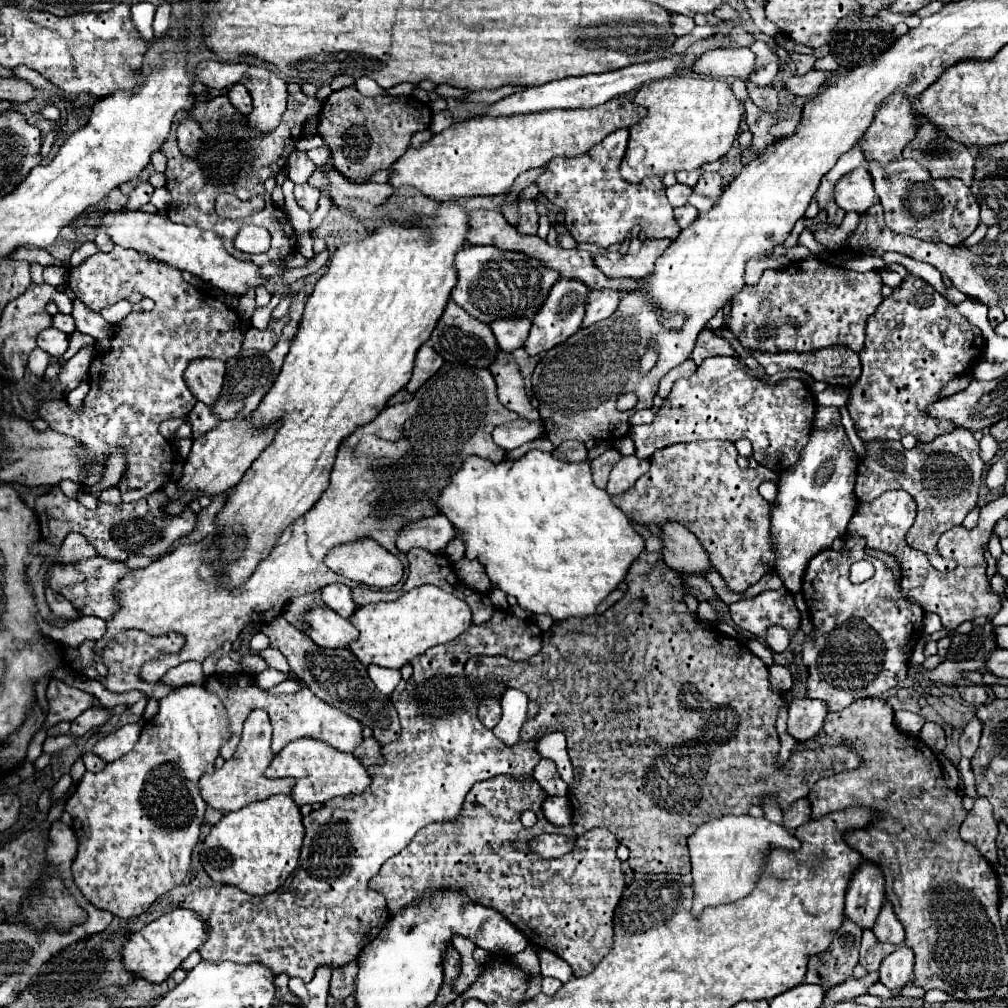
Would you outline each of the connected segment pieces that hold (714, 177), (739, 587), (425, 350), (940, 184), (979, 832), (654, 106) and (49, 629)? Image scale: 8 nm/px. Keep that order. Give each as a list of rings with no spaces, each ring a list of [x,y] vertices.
[[[702,172],[698,184],[694,186],[694,192],[700,196],[710,198],[712,202],[720,200],[723,193],[722,178],[718,172]]]
[[[706,440],[706,442],[686,442],[660,448],[650,458],[650,470],[644,474],[628,492],[612,498],[612,502],[636,524],[646,528],[660,528],[668,522],[678,522],[686,526],[704,546],[710,562],[720,572],[720,576],[732,586],[734,592],[744,592],[748,586],[756,584],[762,576],[770,574],[776,564],[770,538],[770,510],[772,504],[758,494],[758,486],[763,481],[777,482],[778,475],[764,466],[756,469],[738,468],[736,448],[728,440]]]
[[[424,344],[416,354],[416,368],[410,382],[406,384],[406,390],[414,394],[430,376],[434,376],[440,370],[442,362],[442,356],[438,356],[438,352],[434,352],[430,344]]]
[[[892,160],[888,164],[868,162],[876,194],[884,206],[886,226],[898,234],[908,234],[926,242],[944,242],[950,246],[966,240],[978,226],[980,206],[962,180],[934,180],[926,168],[914,160]]]
[[[984,796],[974,800],[974,808],[968,812],[966,820],[960,826],[960,836],[964,840],[970,840],[970,844],[974,844],[994,868],[998,866],[998,858],[996,858],[998,824],[992,816],[992,804]]]
[[[672,76],[644,84],[634,104],[646,106],[648,114],[630,126],[628,150],[620,174],[628,182],[640,182],[648,174],[694,170],[706,162],[720,160],[732,148],[742,120],[742,102],[734,96],[728,82],[718,78]]]
[[[36,614],[34,618],[44,636],[48,636],[56,642],[62,642],[66,646],[72,646],[72,648],[82,644],[86,638],[100,640],[106,634],[106,622],[100,618],[94,618],[94,616],[82,616],[74,622],[68,622],[62,628],[49,625],[39,614]]]

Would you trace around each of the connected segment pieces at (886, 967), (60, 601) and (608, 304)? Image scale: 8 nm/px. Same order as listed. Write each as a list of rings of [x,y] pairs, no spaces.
[[[898,946],[892,954],[888,954],[882,960],[880,966],[880,982],[888,986],[890,990],[900,990],[904,984],[912,978],[912,966],[914,966],[914,952],[906,946]]]
[[[44,582],[44,590],[46,600],[48,600],[48,606],[50,606],[50,610],[56,616],[62,616],[66,620],[72,620],[72,618],[78,618],[80,616],[80,612],[74,608],[74,604],[70,604],[68,600],[64,600],[63,595],[50,589],[47,582]]]
[[[592,290],[588,300],[586,300],[586,316],[584,316],[584,322],[582,326],[590,326],[594,322],[600,322],[608,316],[612,316],[618,308],[618,302],[620,302],[620,296],[624,292],[618,292],[618,290]]]

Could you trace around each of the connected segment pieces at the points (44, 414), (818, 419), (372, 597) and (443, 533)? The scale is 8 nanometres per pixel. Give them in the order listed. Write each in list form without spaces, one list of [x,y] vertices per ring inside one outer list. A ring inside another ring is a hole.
[[[118,244],[112,252],[98,252],[86,258],[82,264],[72,266],[68,284],[74,290],[76,298],[80,298],[90,310],[102,310],[108,304],[116,304],[132,292],[140,292],[156,302],[152,312],[128,314],[120,324],[116,324],[112,352],[96,356],[90,364],[90,392],[84,398],[84,406],[80,410],[68,408],[64,398],[44,400],[38,408],[40,418],[44,418],[52,430],[76,438],[78,442],[86,444],[88,450],[96,456],[108,456],[116,446],[124,448],[126,474],[118,488],[122,492],[122,502],[136,502],[154,492],[162,491],[164,484],[169,481],[175,453],[172,452],[170,442],[158,432],[158,426],[162,420],[186,416],[196,404],[196,398],[184,380],[184,370],[192,360],[202,356],[220,356],[220,360],[224,362],[234,358],[240,352],[240,344],[244,340],[240,320],[236,312],[219,299],[207,296],[207,300],[201,300],[203,293],[190,286],[180,270],[162,262],[148,262],[132,248],[122,248]]]
[[[818,406],[816,408],[816,416],[814,416],[814,426],[820,428],[824,424],[832,424],[832,422],[838,422],[840,420],[840,414],[838,414],[838,408],[826,408],[826,406]]]
[[[354,588],[352,594],[354,594],[354,600],[356,600],[360,606],[370,604],[370,602],[396,600],[396,598],[400,596],[400,592],[372,592],[372,590],[366,590],[366,588]]]
[[[438,514],[434,518],[422,518],[418,520],[418,524],[408,524],[400,532],[396,546],[402,552],[412,550],[414,546],[422,546],[430,552],[442,552],[446,544],[454,538],[454,534],[454,524],[444,514]]]

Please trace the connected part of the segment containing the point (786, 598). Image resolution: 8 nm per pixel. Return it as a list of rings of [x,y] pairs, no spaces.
[[[786,588],[766,590],[756,598],[730,604],[730,616],[734,624],[760,638],[764,638],[770,624],[780,624],[790,634],[794,634],[798,628],[798,608],[794,604],[792,592]]]

